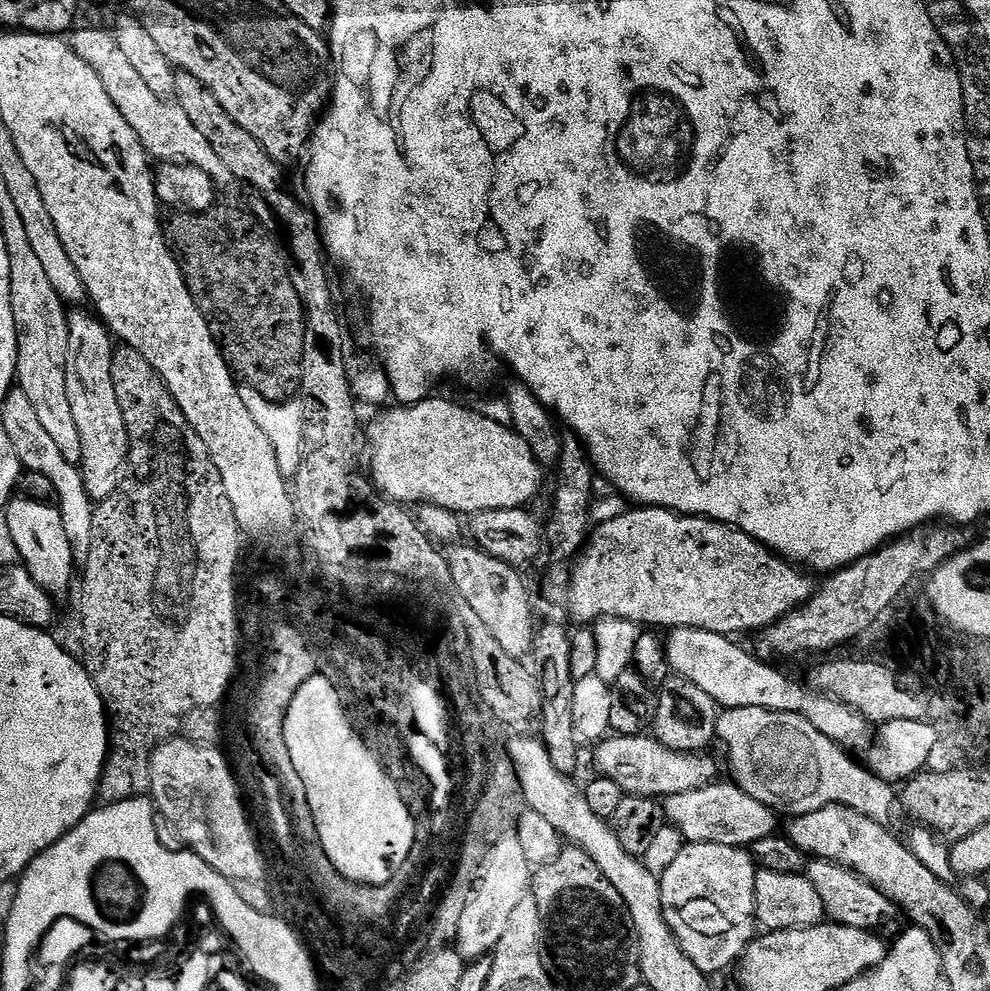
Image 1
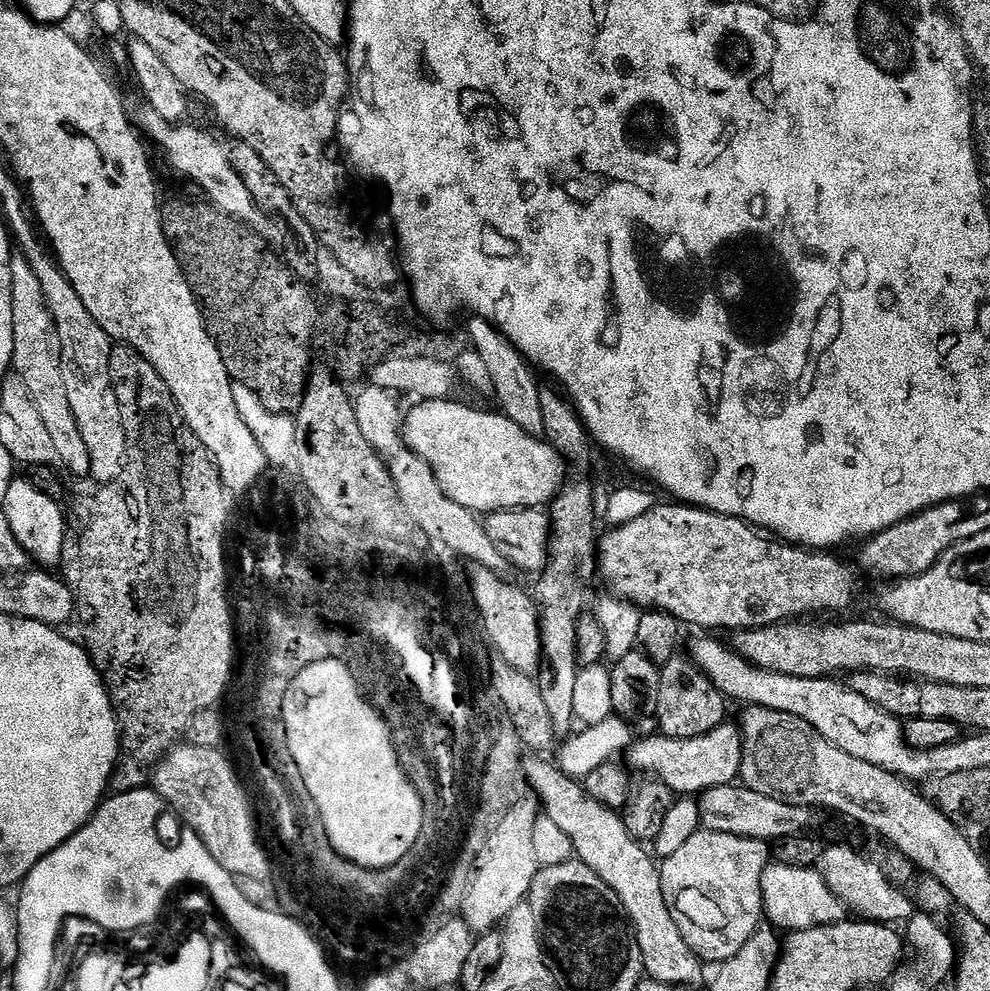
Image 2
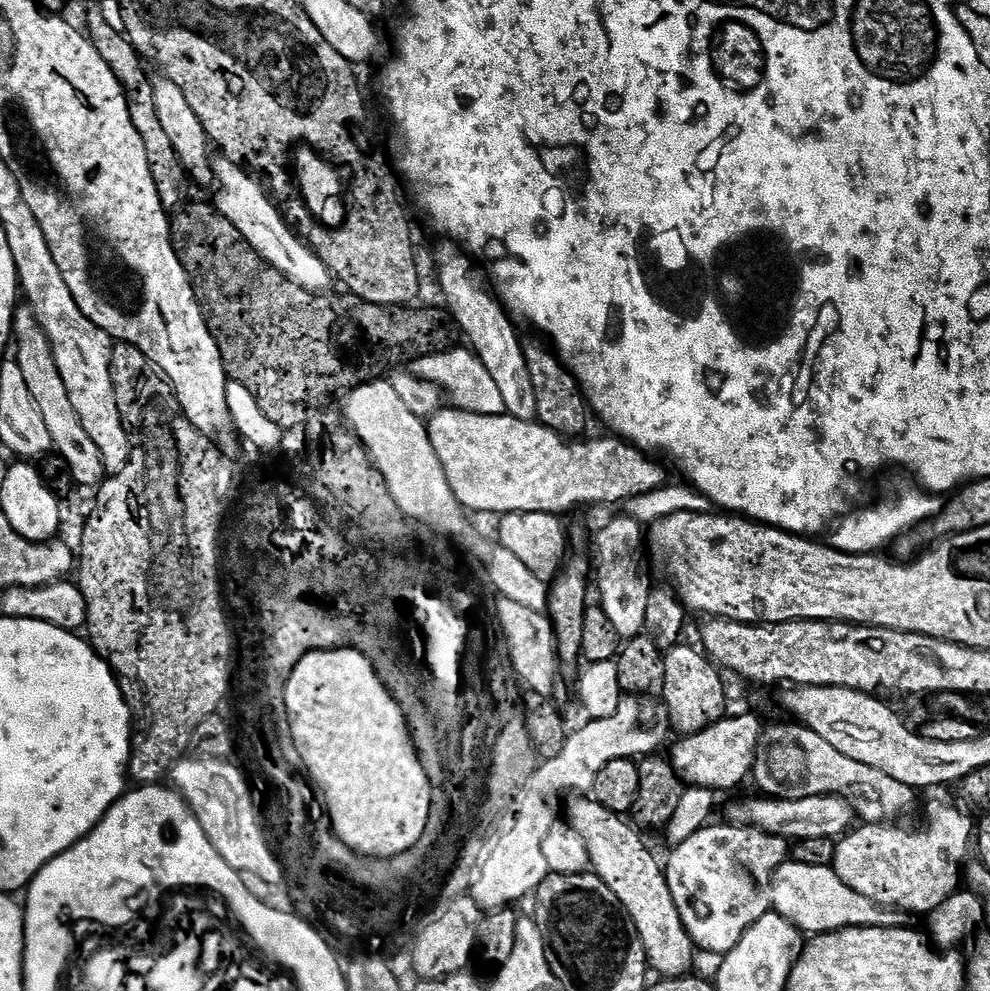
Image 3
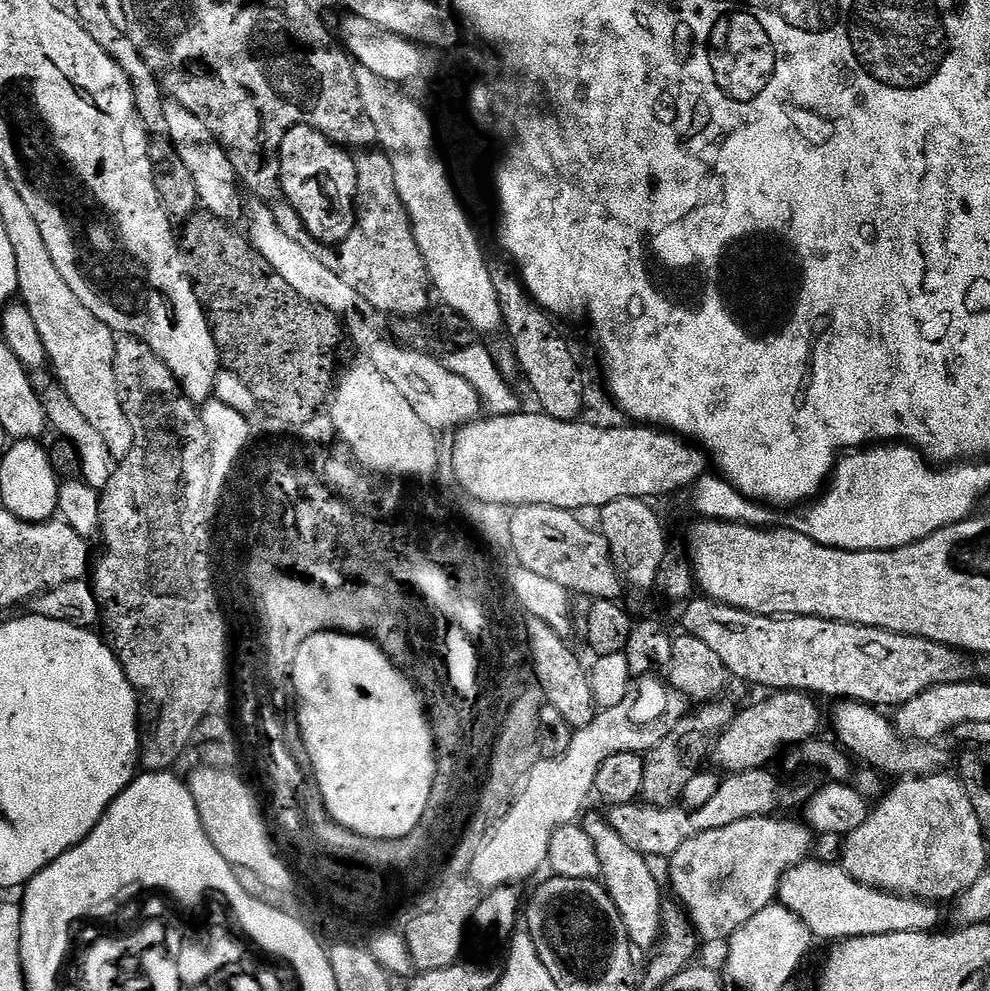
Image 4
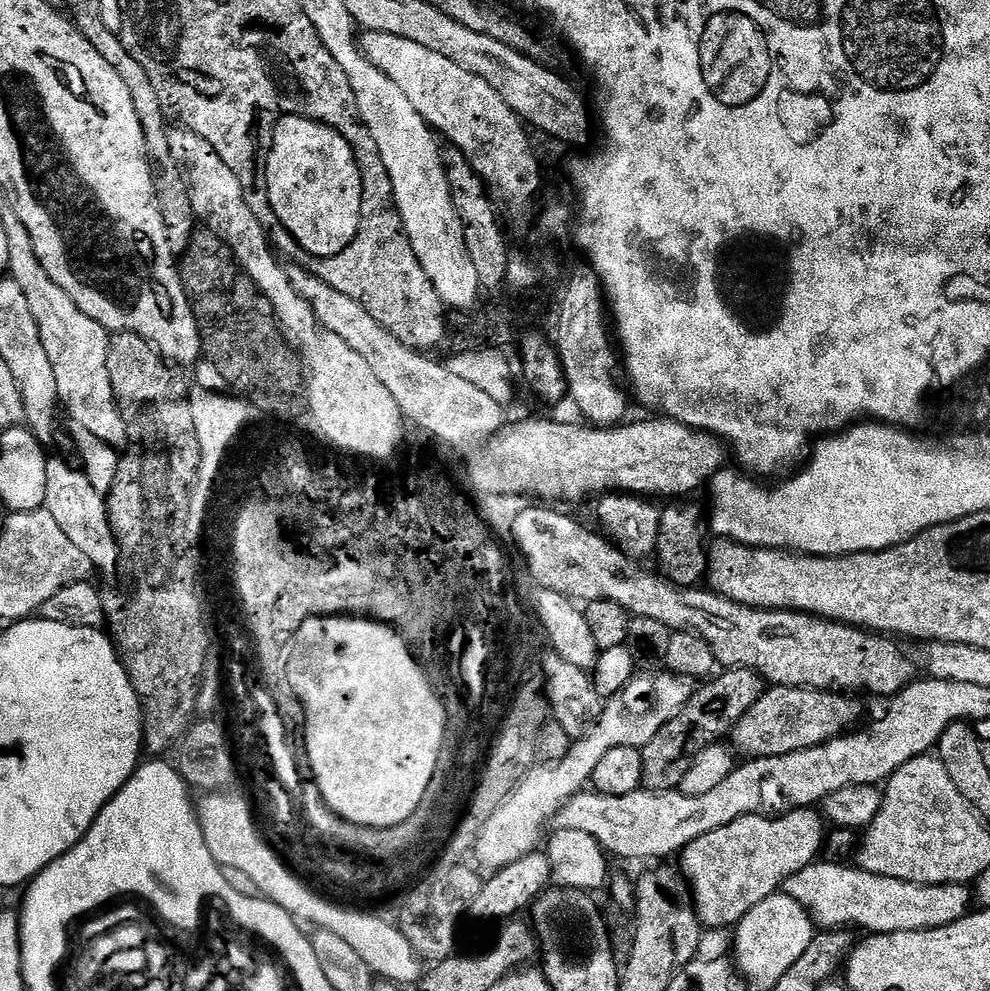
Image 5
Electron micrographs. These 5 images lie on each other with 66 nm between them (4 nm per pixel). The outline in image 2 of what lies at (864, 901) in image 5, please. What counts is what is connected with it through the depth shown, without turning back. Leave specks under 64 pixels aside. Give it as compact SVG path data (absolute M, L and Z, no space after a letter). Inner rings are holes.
M775 862L769 863L762 874L762 898L767 923L776 930L788 928L789 933L839 924L846 916L844 903L833 894L830 886L826 886L815 867L794 869Z

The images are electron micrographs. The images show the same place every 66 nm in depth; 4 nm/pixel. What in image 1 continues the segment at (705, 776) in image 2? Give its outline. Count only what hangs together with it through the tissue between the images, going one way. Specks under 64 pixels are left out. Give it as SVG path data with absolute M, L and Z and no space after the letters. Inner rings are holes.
M643 734L638 736L609 735L599 741L596 748L596 769L599 775L608 780L613 780L629 796L650 796L653 798L667 798L674 794L686 794L695 788L702 788L706 784L711 784L717 779L716 760L712 754L701 754L698 752L675 752L662 742L658 742L655 735Z

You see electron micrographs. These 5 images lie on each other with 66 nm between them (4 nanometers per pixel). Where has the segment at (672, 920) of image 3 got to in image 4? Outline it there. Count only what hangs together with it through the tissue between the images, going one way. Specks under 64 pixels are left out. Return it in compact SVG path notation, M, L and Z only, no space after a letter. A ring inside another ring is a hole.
M594 818L585 821L584 827L597 848L600 862L601 877L605 888L614 898L622 915L630 918L633 925L656 924L662 920L662 890L643 852L633 848L614 828L607 819Z

